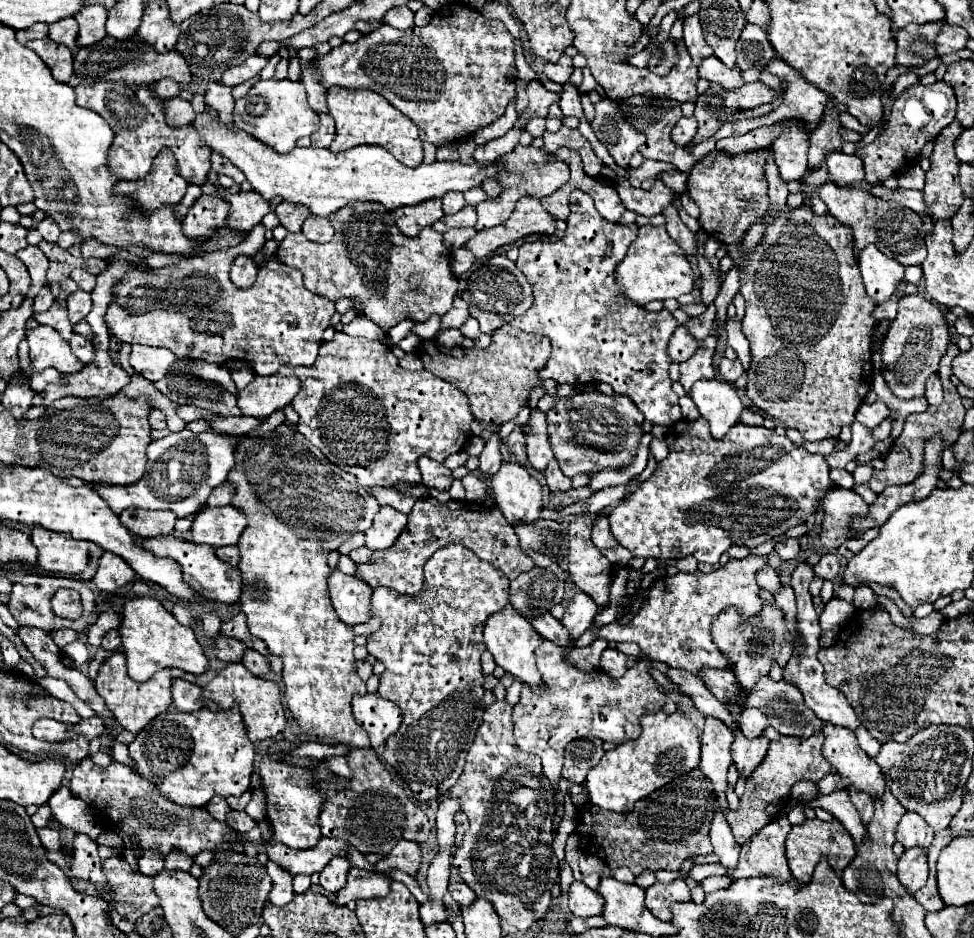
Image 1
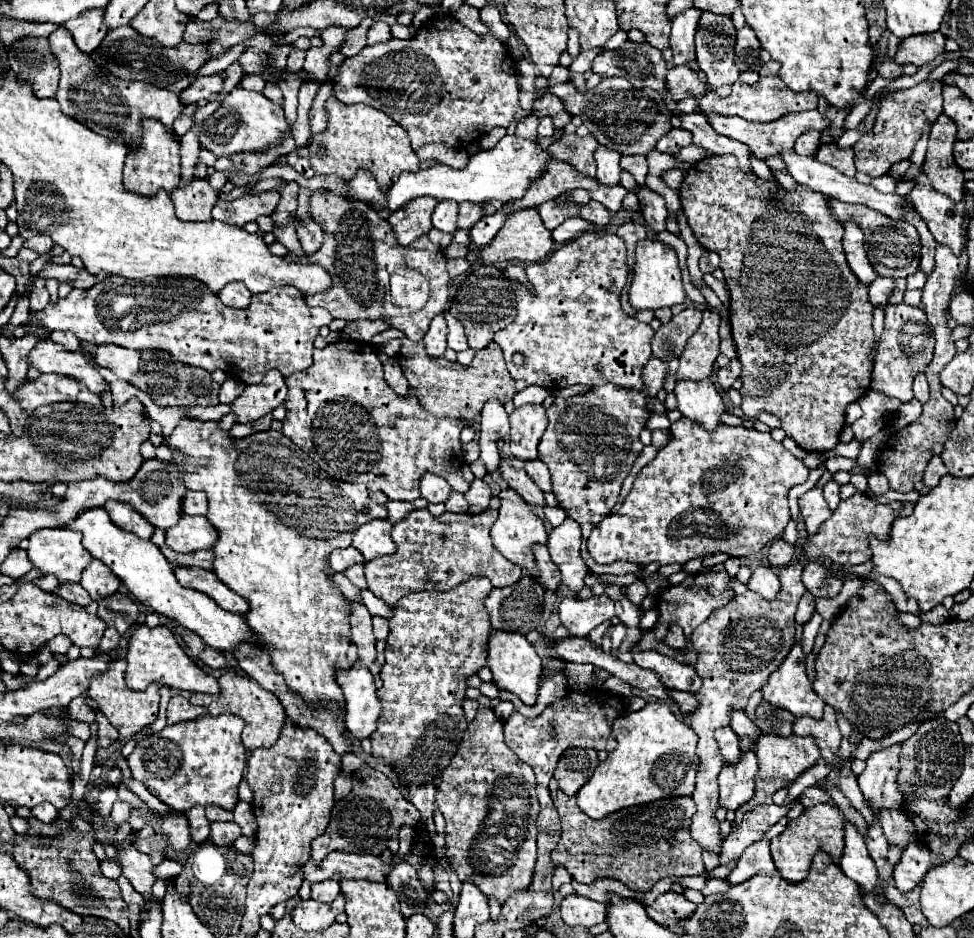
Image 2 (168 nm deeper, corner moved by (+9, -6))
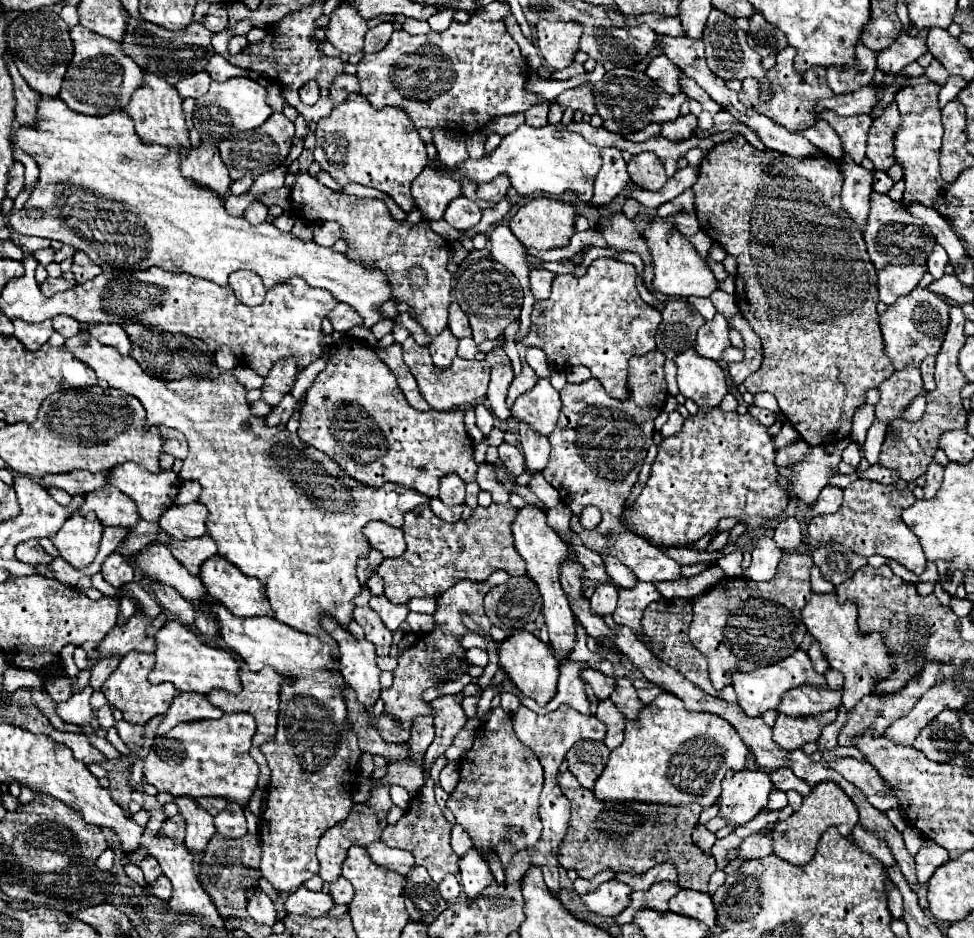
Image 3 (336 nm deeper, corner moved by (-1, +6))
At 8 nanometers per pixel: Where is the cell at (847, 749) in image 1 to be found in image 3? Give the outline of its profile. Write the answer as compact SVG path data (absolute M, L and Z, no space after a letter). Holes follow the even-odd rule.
M796 687L792 691L786 691L784 699L780 699L780 707L776 707L776 713L792 715L792 717L804 717L804 715L816 715L820 711L838 709L842 699L842 691L830 691L826 687Z

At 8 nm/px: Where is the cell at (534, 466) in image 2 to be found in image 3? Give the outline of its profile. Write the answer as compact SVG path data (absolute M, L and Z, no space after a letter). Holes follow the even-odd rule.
M520 423L520 447L526 459L526 465L530 471L542 471L548 465L550 459L550 443L546 435L536 435L532 427L526 423Z

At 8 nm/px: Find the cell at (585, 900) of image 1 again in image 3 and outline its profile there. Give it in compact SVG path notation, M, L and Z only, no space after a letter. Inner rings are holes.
M612 879L612 881L602 883L596 891L582 895L582 901L594 913L600 913L606 917L616 917L630 905L630 893L632 893L632 889L626 883Z

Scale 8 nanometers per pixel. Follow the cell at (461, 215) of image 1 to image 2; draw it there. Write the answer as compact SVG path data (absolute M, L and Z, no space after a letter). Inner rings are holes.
M462 203L458 207L458 229L470 229L482 217L482 205Z

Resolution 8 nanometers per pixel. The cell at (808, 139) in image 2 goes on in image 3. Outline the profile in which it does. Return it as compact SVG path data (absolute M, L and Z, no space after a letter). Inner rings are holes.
M818 119L818 123L814 127L808 127L804 131L804 137L818 147L820 151L824 151L828 157L832 159L842 159L844 157L844 147L840 143L840 137L836 135L836 131L832 131L832 127L828 123L824 123L822 119Z

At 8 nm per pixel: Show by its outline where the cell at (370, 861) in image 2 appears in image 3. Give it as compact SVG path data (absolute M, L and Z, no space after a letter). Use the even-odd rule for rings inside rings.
M382 841L370 843L366 849L368 849L368 853L370 853L370 857L372 857L374 863L378 863L378 865L382 865L382 867L386 867L386 869L398 871L398 873L404 875L404 877L410 875L410 869L412 869L412 867L416 867L416 863L414 863L410 851L390 849L390 847L386 847Z

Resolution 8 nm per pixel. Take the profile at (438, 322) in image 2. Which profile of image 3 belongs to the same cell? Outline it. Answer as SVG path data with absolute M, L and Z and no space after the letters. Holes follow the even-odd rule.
M444 329L438 337L432 339L428 349L436 369L448 369L452 365L452 359L456 357L456 347L458 347L458 339L448 329Z

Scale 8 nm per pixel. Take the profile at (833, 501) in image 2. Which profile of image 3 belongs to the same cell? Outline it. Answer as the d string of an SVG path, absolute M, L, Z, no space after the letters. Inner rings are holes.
M824 487L820 491L820 499L816 499L816 503L812 507L808 507L806 511L806 523L810 523L810 519L814 519L816 515L828 515L828 513L836 513L842 505L842 489L838 487Z

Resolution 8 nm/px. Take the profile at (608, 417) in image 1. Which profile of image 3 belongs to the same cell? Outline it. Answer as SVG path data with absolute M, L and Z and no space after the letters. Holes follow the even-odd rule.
M658 349L630 359L628 387L632 397L628 401L608 397L596 379L588 379L578 385L568 383L560 391L560 419L556 429L550 433L552 453L548 467L542 471L546 481L560 493L562 503L568 505L574 515L580 515L586 505L596 505L602 511L602 521L596 529L588 531L582 527L572 527L582 543L596 553L612 553L634 571L638 581L650 583L680 579L680 565L650 545L646 539L632 533L622 523L622 513L632 487L638 483L638 473L648 447L652 445L654 419L664 409L668 397L662 371L664 361L666 357L660 355Z

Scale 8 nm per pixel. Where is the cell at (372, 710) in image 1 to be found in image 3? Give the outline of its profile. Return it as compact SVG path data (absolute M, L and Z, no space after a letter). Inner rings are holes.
M330 615L320 617L322 629L338 643L340 673L358 695L358 701L370 709L380 697L380 669L376 665L376 651L366 637L356 637L340 627Z

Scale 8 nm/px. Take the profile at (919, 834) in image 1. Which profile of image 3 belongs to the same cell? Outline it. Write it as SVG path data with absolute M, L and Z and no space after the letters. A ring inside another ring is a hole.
M844 757L844 759L830 761L830 763L822 761L822 765L838 771L846 781L856 785L868 797L872 807L876 807L878 811L888 811L892 807L898 807L892 791L886 787L882 777L868 763L862 763L852 757Z

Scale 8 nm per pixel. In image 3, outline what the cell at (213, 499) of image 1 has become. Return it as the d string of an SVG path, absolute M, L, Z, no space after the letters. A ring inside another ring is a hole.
M182 481L180 487L178 487L178 493L176 493L176 503L192 503L192 501L198 501L200 497L200 483L196 481Z

